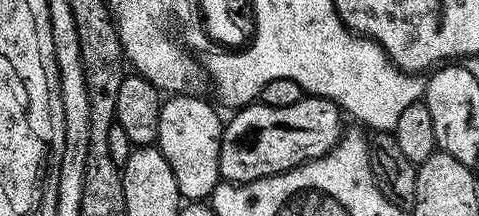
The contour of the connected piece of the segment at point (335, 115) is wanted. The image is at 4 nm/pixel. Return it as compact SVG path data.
M305 95L294 106L266 106L253 102L237 111L220 133L220 179L249 184L258 178L282 174L307 160L317 160L340 141L342 113L333 100Z

